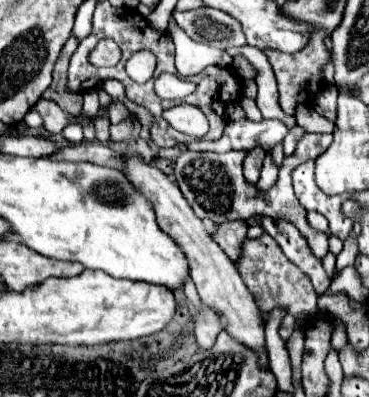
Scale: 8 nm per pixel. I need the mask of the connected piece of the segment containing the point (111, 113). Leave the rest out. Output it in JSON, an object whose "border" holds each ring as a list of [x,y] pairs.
{"border":[[[111,102],[111,104],[109,104],[109,108],[105,110],[105,114],[109,116],[111,124],[117,124],[117,122],[125,120],[127,116],[131,116],[131,114],[129,114],[129,110],[127,110],[127,106],[125,106],[125,104],[121,104],[121,102]]]}

